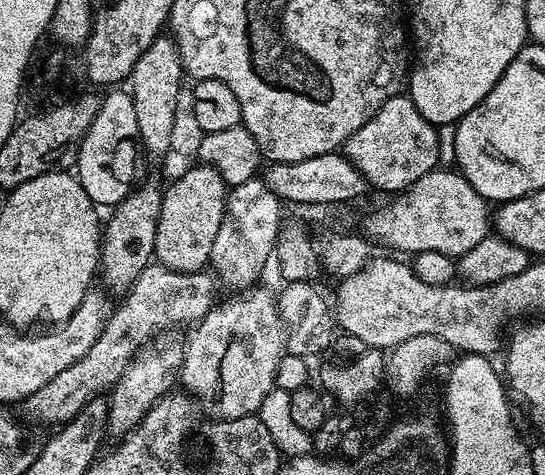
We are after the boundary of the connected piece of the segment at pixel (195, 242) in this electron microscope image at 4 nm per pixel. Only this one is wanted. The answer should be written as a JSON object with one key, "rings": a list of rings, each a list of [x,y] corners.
{"rings":[[[195,163],[171,186],[163,189],[163,202],[157,219],[154,260],[158,264],[182,273],[198,273],[210,262],[213,239],[221,228],[227,206],[229,186],[212,165]]]}

